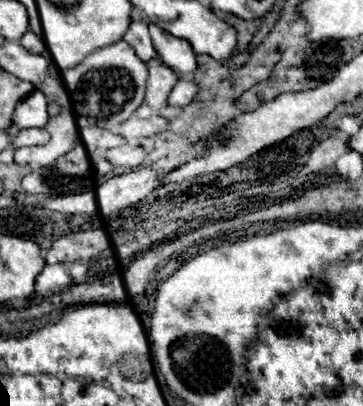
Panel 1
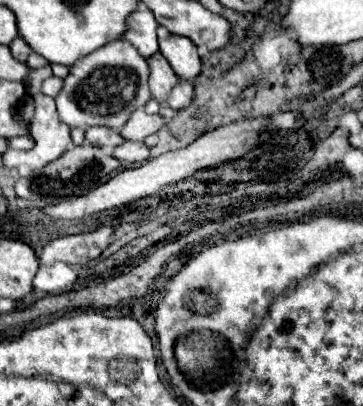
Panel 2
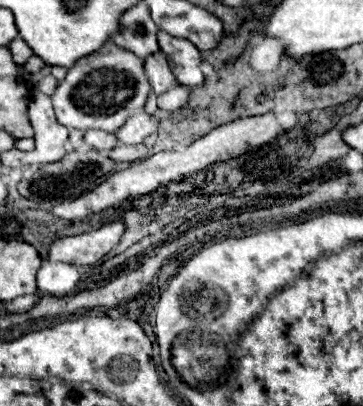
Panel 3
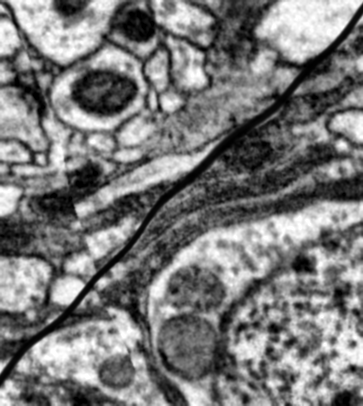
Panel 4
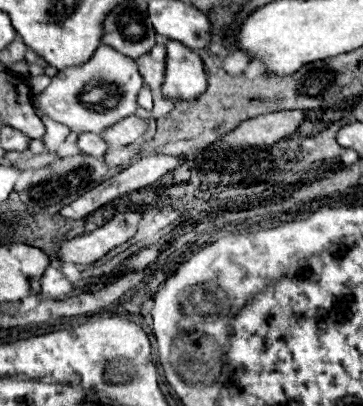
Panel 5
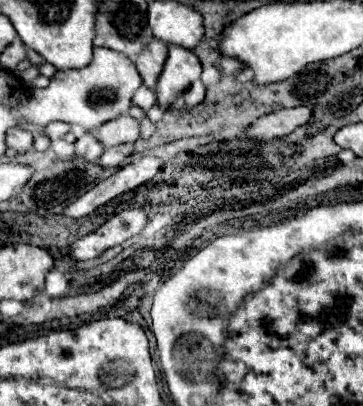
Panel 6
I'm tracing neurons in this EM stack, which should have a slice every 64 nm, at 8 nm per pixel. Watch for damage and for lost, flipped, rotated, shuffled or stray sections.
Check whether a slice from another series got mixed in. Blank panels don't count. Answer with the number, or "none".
none

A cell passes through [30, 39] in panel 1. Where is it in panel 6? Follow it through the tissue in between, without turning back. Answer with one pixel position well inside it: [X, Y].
[13, 55]

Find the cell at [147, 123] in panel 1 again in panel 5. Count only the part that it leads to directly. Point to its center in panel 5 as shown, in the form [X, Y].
[128, 131]

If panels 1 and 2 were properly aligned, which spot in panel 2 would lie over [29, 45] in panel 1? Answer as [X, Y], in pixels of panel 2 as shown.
[19, 49]

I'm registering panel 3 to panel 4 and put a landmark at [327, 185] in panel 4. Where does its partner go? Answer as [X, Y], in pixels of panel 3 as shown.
[336, 197]

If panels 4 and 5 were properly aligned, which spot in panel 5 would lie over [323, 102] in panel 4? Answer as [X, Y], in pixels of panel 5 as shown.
[334, 116]

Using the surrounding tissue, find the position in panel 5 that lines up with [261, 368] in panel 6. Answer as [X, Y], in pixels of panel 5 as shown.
[261, 368]

